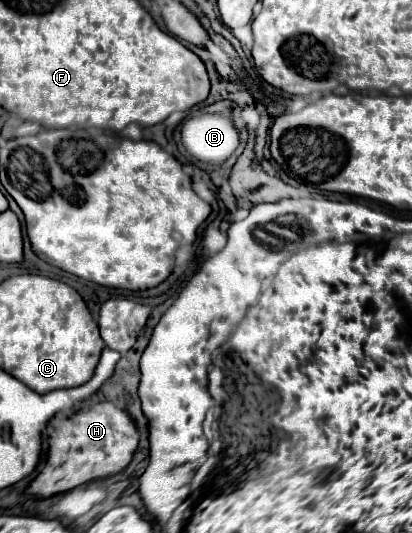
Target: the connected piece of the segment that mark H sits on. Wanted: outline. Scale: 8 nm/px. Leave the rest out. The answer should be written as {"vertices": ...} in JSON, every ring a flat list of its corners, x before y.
{"vertices":[[102,403,84,409,68,419,56,421,50,427,50,437,52,443,48,463,28,487,28,493,36,497,50,497,72,487,78,487,80,483,88,483,92,479,108,477,122,471,130,463,132,453,138,445,136,425,124,409,118,409,112,403]]}

